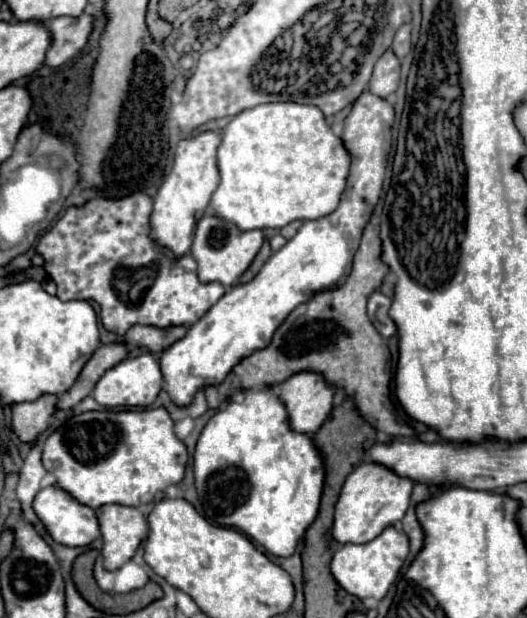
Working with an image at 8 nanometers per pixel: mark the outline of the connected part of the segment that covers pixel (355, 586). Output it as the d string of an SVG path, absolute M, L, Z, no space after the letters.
M389 526L375 540L371 540L367 544L339 546L331 558L331 574L345 592L349 592L357 598L383 600L385 594L389 592L391 584L397 580L407 554L409 554L409 538L401 532L397 532L393 526Z

